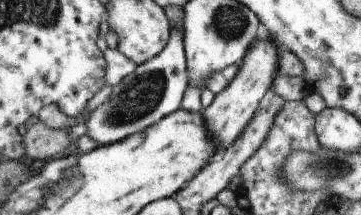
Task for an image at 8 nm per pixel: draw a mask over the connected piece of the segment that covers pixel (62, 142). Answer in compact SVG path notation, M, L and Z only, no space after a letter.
M33 123L23 135L23 155L25 160L43 159L44 162L63 155L69 141L68 129L49 129L43 123Z

